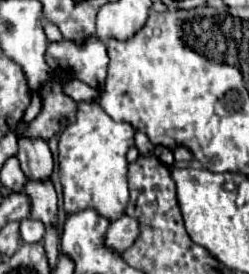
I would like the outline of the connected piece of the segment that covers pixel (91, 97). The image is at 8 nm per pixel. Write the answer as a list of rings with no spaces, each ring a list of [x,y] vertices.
[[[79,79],[67,81],[63,89],[65,89],[65,93],[67,93],[69,97],[73,97],[75,101],[85,101],[85,103],[93,103],[93,101],[97,99],[97,95],[99,95],[97,89],[87,87],[87,83],[83,83],[83,81],[79,81]]]

